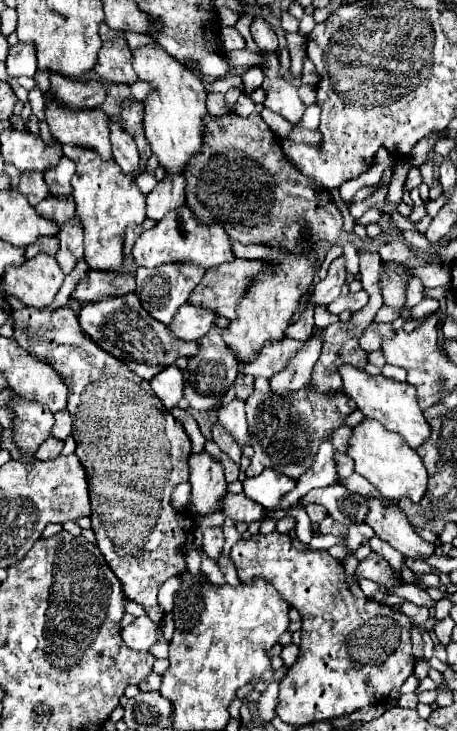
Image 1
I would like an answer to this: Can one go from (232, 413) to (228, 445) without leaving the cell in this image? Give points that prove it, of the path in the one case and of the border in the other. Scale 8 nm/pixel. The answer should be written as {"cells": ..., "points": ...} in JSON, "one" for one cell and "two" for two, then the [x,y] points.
{"cells":"two","points":[[216,421],[220,423],[222,427],[225,427],[228,430],[228,433],[230,433],[230,435],[236,440],[236,443],[238,443],[241,450]]}

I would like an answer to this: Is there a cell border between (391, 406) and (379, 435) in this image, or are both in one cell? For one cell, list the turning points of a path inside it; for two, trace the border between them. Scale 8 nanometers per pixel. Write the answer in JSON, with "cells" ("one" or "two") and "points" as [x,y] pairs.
{"cells":"two","points":[[366,418],[375,419],[384,425],[388,431],[400,434],[400,437],[414,451],[418,452]]}

